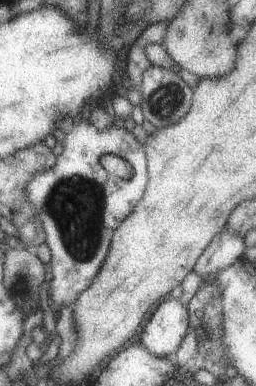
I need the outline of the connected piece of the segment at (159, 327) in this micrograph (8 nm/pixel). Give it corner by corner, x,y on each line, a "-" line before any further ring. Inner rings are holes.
164,298
135,339
151,355
166,357
176,352
187,328
187,305
180,303
179,299

